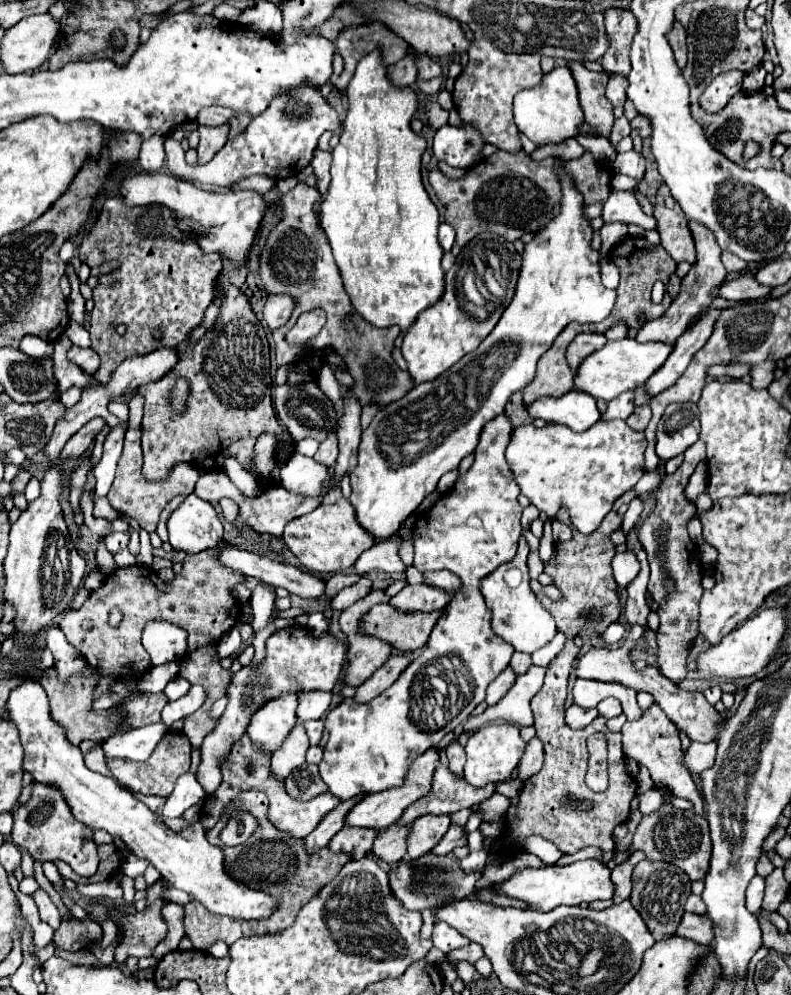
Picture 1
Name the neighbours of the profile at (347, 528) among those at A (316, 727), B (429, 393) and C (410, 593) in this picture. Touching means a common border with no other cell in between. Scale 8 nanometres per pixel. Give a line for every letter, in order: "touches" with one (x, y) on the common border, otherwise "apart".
A: apart
B: touches (359, 522)
C: apart

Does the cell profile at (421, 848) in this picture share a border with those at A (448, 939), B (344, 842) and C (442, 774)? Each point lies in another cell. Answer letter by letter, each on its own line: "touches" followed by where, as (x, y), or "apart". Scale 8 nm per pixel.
A: apart
B: apart
C: touches (433, 814)

